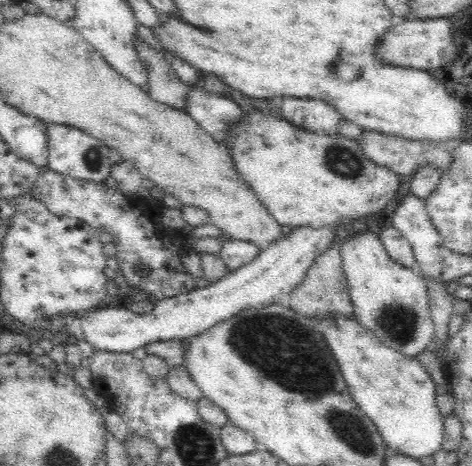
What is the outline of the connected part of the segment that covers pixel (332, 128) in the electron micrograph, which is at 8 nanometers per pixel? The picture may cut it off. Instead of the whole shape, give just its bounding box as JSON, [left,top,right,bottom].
[279,96,343,136]

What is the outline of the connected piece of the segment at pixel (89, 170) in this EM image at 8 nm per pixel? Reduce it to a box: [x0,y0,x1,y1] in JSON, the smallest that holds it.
[45,123,114,183]

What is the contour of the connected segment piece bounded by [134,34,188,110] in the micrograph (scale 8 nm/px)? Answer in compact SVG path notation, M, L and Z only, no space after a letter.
M137 34L134 37L138 56L148 71L147 93L156 102L167 104L176 110L183 110L188 85L180 81L162 53L152 49Z

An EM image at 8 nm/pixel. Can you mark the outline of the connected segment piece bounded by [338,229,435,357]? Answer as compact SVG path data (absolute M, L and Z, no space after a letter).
M373 231L353 233L338 246L342 256L342 265L347 277L348 290L354 308L355 319L372 332L386 346L411 357L424 352L426 346L432 342L435 326L431 316L430 300L425 280L415 269L408 269L390 259L380 236Z

